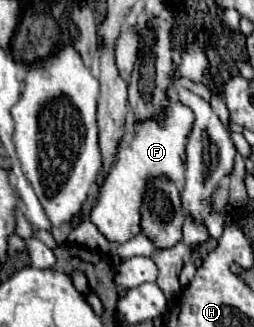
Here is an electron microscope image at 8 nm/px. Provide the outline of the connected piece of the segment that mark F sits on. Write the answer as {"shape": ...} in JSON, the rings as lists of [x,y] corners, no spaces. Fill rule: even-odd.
{"shape":[[[172,102],[168,106],[168,114],[164,122],[146,120],[142,124],[134,124],[132,134],[120,144],[116,162],[112,170],[106,174],[98,202],[90,212],[90,220],[98,226],[98,230],[110,242],[126,242],[128,238],[140,234],[140,214],[138,208],[142,204],[142,194],[146,190],[146,182],[154,176],[164,176],[170,180],[184,180],[184,158],[186,158],[186,138],[192,126],[192,110],[182,106],[180,102]]]}

